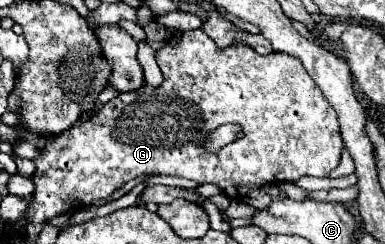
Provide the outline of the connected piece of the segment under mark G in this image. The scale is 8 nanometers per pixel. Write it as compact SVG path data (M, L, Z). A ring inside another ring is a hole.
M185 31L179 39L179 45L165 45L161 51L157 51L157 63L163 71L163 83L161 87L153 89L149 85L143 85L139 91L133 93L121 93L119 97L115 97L113 101L109 101L107 105L103 105L99 109L97 115L89 117L89 119L81 119L79 123L75 123L71 129L63 131L57 137L49 137L47 145L43 149L43 155L39 159L35 159L37 171L33 175L33 183L35 183L35 193L31 197L31 207L29 207L29 223L45 223L65 211L69 211L73 205L91 205L91 201L95 199L105 199L109 197L115 189L123 187L127 181L141 177L141 175L177 175L177 177L185 177L185 179L195 179L199 183L213 183L217 185L225 195L229 195L231 199L241 199L247 197L253 189L263 187L265 183L283 183L283 181L297 181L303 175L313 175L313 177L327 177L329 171L333 171L339 165L339 157L343 151L343 139L341 139L341 131L339 131L339 123L337 123L337 115L331 109L331 105L323 99L319 87L315 85L315 81L307 75L307 71L303 71L303 65L299 63L299 59L287 55L287 53L271 53L271 55L259 55L257 51L253 51L249 45L239 45L239 47L227 47L223 51L219 51L215 47L215 43L201 31ZM225 123L239 123L243 127L245 137L241 141L229 143L227 147L223 147L217 155L211 155L203 149L203 137L205 133L217 129L219 125Z

